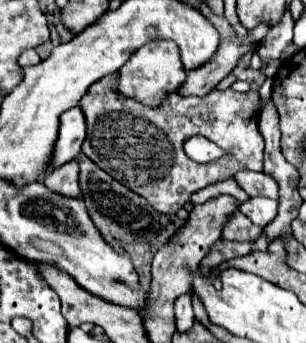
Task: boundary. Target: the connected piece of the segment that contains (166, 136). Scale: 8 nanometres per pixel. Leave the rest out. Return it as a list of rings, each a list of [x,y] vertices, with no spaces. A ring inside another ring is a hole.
[[[119,73],[105,75],[103,79],[95,81],[81,99],[81,109],[87,117],[87,141],[83,143],[83,153],[91,161],[95,161],[101,169],[105,169],[111,177],[115,177],[119,183],[127,185],[131,191],[145,197],[155,211],[167,215],[177,213],[177,209],[181,209],[191,199],[191,193],[215,181],[223,181],[241,169],[263,171],[263,137],[257,129],[257,117],[259,117],[257,91],[235,93],[227,89],[227,91],[211,91],[203,97],[181,97],[177,93],[167,93],[165,101],[159,107],[147,107],[131,97],[123,97],[117,85],[119,85]],[[199,133],[211,139],[215,145],[219,145],[225,151],[225,157],[209,161],[205,165],[191,161],[183,153],[183,141]]]

